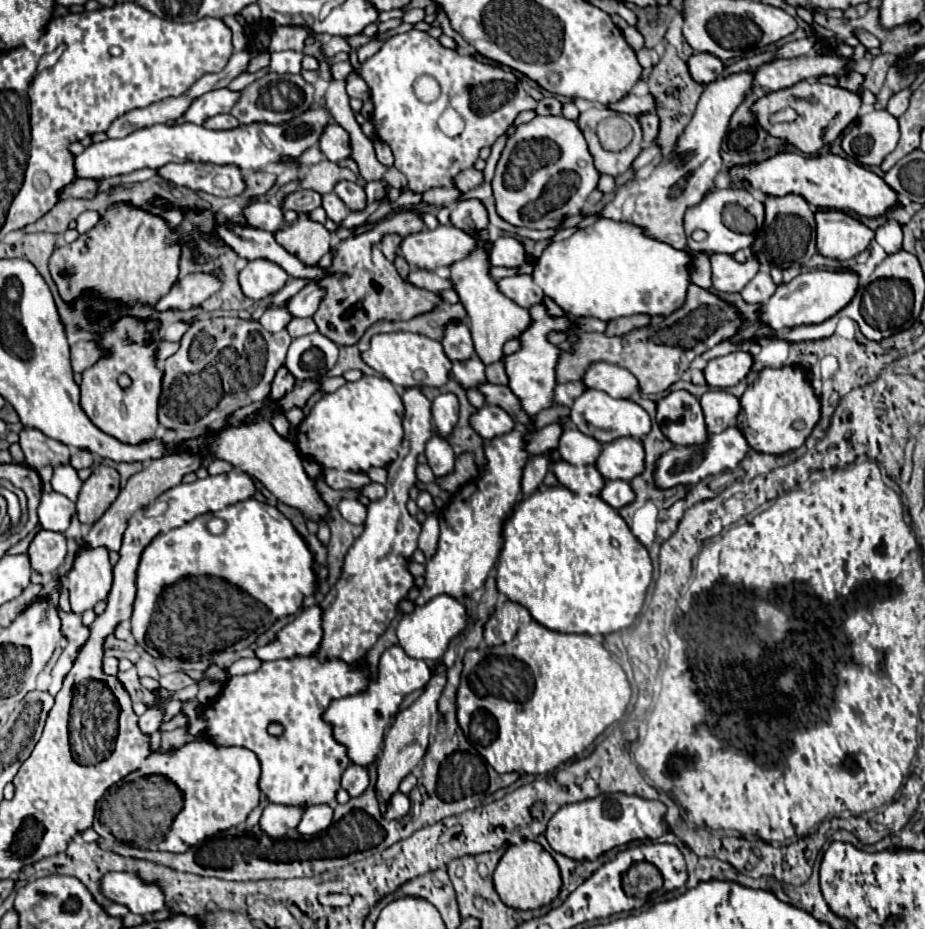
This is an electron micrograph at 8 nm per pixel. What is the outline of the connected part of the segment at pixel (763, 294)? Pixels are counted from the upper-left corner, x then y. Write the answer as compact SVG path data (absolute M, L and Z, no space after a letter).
M760 273L742 289L740 295L746 303L754 305L754 303L766 303L766 299L774 295L774 291L776 291L776 285L772 277L768 273Z

